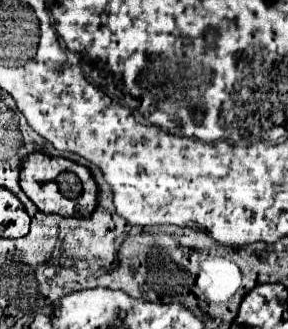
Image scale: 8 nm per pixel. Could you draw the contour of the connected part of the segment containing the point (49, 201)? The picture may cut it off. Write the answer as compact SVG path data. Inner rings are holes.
M34 152L30 154L22 166L20 166L20 188L24 190L24 194L36 204L36 208L40 212L46 212L46 214L60 214L60 216L88 216L94 206L96 206L96 182L90 174L90 170L86 166L80 166L72 160L66 160L66 158L54 158L54 156L48 156L48 154L42 154L42 152ZM62 172L74 172L80 182L82 182L82 192L78 198L66 198L58 184L56 184L56 178L62 174Z

